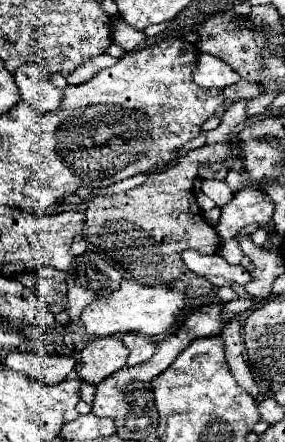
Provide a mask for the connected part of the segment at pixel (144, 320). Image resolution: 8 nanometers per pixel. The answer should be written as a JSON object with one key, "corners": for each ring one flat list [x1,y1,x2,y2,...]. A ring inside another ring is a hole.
{"corners":[[173,280,169,284,145,288,133,282,123,282,119,290,115,290,109,298,101,298,97,302,91,302,81,314,81,322,87,330,87,334,93,336,115,336,115,334,143,334,143,336,159,336,167,334,175,328,181,314,185,310,185,284,179,280]]}

